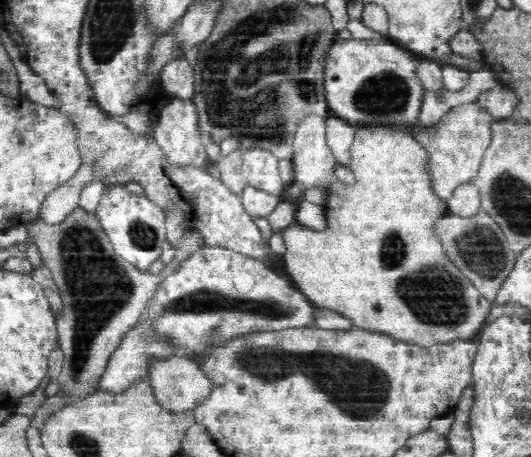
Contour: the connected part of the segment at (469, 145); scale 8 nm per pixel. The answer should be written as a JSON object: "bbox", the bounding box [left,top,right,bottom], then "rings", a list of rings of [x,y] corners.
{"bbox":[401,103,502,203],"rings":[[[464,103],[452,107],[433,125],[419,123],[402,126],[401,131],[417,146],[423,148],[423,176],[429,182],[430,191],[440,202],[446,203],[452,197],[454,188],[461,182],[470,181],[478,172],[485,150],[494,140],[494,124],[502,121],[480,103]]]}

